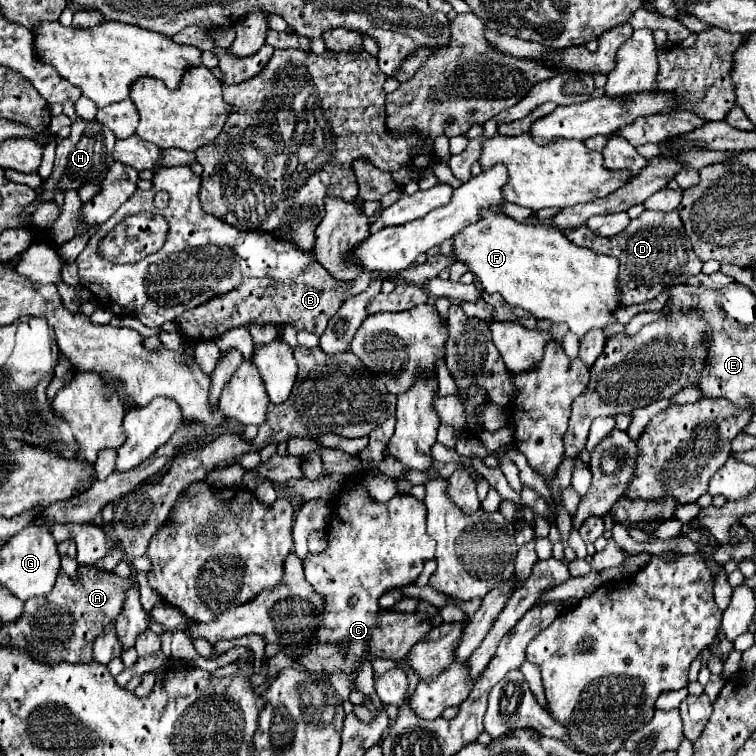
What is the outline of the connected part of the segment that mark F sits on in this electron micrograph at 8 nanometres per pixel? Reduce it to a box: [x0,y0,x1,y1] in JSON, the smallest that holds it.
[452,210,620,336]

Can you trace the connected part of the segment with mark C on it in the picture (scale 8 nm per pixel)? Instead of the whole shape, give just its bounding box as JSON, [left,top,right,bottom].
[296,476,436,680]

